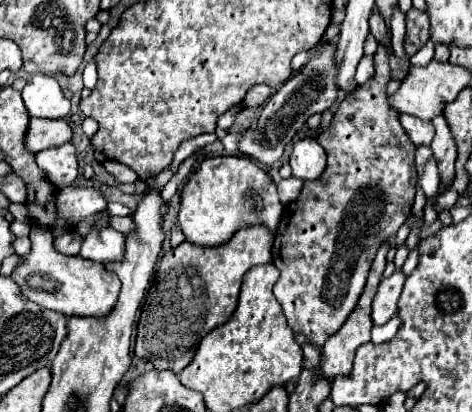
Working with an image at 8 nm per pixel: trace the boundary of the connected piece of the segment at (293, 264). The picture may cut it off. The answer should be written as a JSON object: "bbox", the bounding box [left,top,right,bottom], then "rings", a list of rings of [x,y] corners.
{"bbox":[272,46,416,348],"rings":[[[378,46],[374,66],[374,78],[356,88],[352,96],[344,98],[344,102],[338,106],[338,112],[334,114],[332,126],[318,136],[320,146],[328,154],[326,172],[318,182],[304,184],[298,200],[290,202],[284,208],[280,226],[274,236],[272,264],[280,270],[280,280],[274,286],[274,296],[282,304],[288,326],[294,332],[304,334],[306,340],[316,348],[322,348],[324,342],[342,328],[342,324],[354,310],[366,284],[366,276],[376,250],[384,240],[396,236],[398,228],[412,212],[416,196],[416,146],[412,146],[408,134],[400,126],[396,112],[388,106],[386,84],[390,80],[390,70],[388,50],[384,46]]]}

